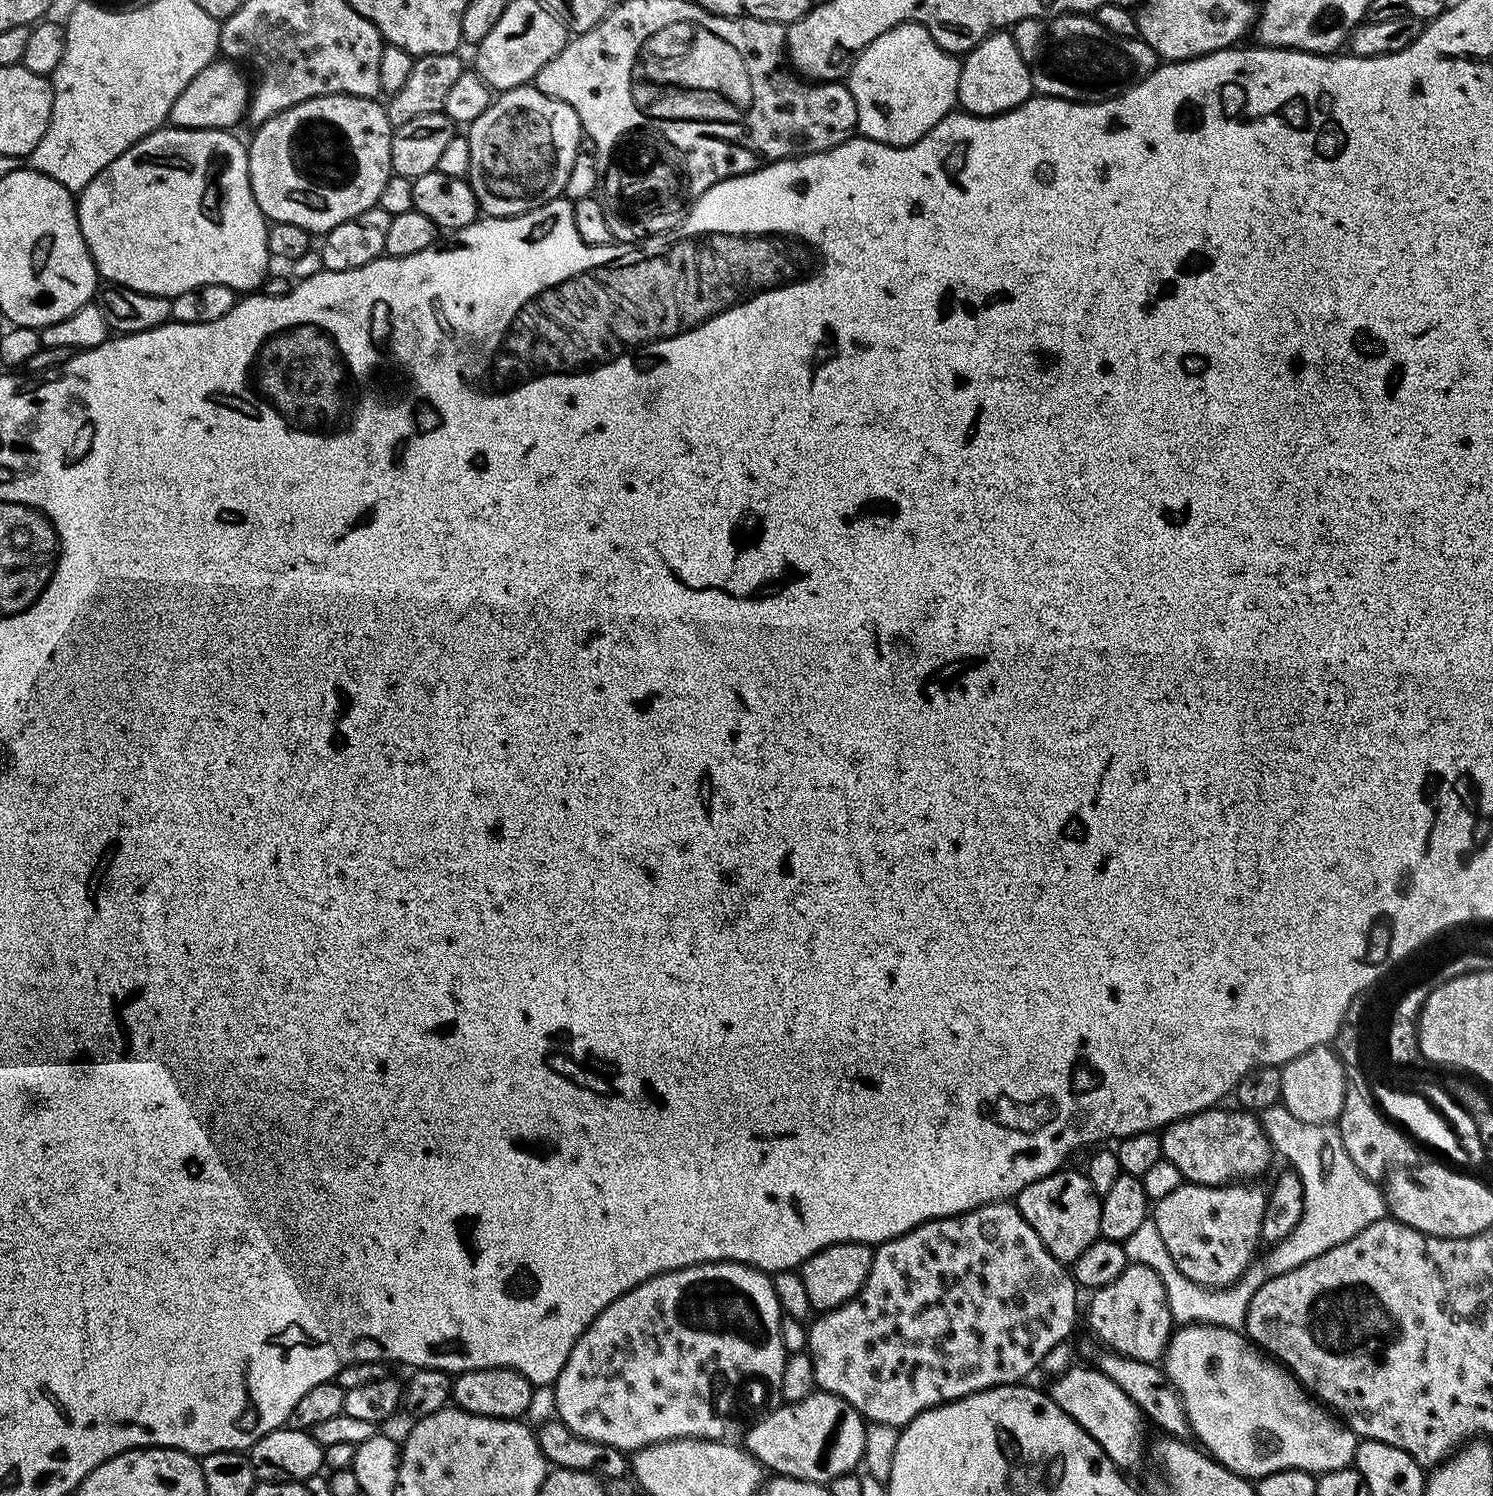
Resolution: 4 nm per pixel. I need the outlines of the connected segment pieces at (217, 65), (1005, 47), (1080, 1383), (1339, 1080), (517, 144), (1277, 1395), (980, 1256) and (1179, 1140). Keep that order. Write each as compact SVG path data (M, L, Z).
M227 58L213 60L197 76L190 78L190 86L186 86L186 90L174 98L168 120L178 128L235 129L235 124L245 119L250 99L249 77L247 80L239 70L241 71Z
M1011 31L991 32L963 57L958 82L958 104L963 111L973 116L1000 116L1019 104L1025 104L1033 92L1029 61L1018 54Z
M1091 1366L1083 1367L1066 1369L1052 1385L1047 1385L1046 1391L1060 1409L1070 1414L1070 1418L1074 1418L1074 1422L1078 1422L1078 1426L1082 1426L1082 1430L1086 1430L1086 1434L1090 1434L1090 1438L1102 1446L1117 1468L1129 1470L1146 1456L1146 1421L1140 1407L1130 1402L1130 1398L1126 1398L1126 1394L1122 1394L1122 1390L1118 1390L1118 1386L1114 1386L1106 1374Z
M1320 1045L1299 1055L1281 1067L1281 1104L1294 1118L1311 1124L1327 1124L1340 1117L1342 1102L1348 1089L1347 1069L1331 1047Z
M531 83L499 93L487 110L469 123L470 170L466 177L474 190L480 212L488 218L520 216L564 196L570 166L582 151L578 114L542 94Z
M1213 1324L1177 1327L1168 1340L1162 1367L1168 1375L1168 1381L1180 1395L1195 1439L1213 1460L1234 1474L1259 1478L1287 1468L1323 1474L1349 1467L1355 1461L1358 1443L1356 1433L1337 1419L1325 1405L1313 1399L1308 1389L1291 1372L1257 1348L1243 1331Z
M1015 1203L983 1204L980 1208L961 1212L959 1216L928 1220L917 1228L911 1228L906 1234L879 1245L873 1251L870 1274L859 1294L833 1312L825 1312L816 1318L820 1320L813 1319L807 1325L806 1351L814 1362L816 1387L819 1391L845 1399L854 1410L860 1412L865 1421L903 1429L919 1412L925 1412L928 1408L937 1408L939 1404L948 1404L975 1392L985 1392L987 1388L1027 1381L1027 1376L1071 1334L1072 1327L1076 1324L1076 1292L1078 1293L1078 1285L1073 1280L1071 1271L1056 1260L1050 1250L1046 1250L1042 1238L1034 1234L1030 1222L1022 1218Z
M1224 1107L1195 1112L1192 1116L1175 1120L1159 1133L1163 1159L1174 1162L1187 1183L1219 1188L1225 1184L1252 1182L1274 1160L1272 1146L1259 1119L1253 1113L1231 1112Z

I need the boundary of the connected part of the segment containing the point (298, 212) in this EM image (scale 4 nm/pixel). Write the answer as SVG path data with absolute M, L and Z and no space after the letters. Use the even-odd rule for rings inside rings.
M319 96L282 110L282 114L259 125L253 131L252 144L250 140L247 145L250 186L262 214L277 224L302 226L307 232L323 234L338 222L377 207L382 186L394 175L390 154L393 131L387 107L371 96Z

